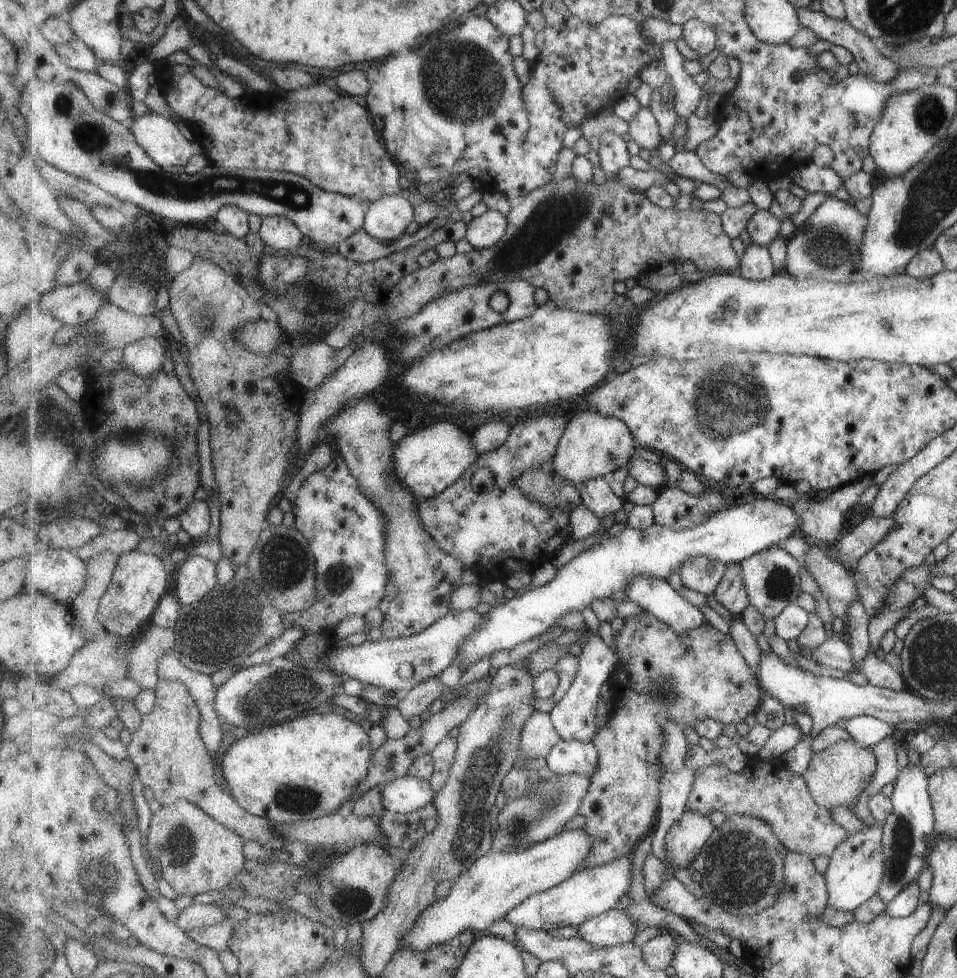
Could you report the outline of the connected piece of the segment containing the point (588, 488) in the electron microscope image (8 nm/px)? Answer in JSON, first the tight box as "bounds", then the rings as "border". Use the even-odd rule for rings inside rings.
{"bounds":[578,478,625,520],"border":[[[593,478],[591,482],[583,482],[578,486],[583,503],[593,510],[601,520],[609,513],[614,514],[623,508],[625,498],[619,498],[610,486],[609,478]]]}

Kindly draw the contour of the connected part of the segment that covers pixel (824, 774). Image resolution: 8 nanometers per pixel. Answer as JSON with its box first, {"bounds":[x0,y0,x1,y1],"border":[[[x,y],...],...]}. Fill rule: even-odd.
{"bounds":[803,738,876,809],"border":[[[847,738],[833,742],[821,752],[815,752],[803,776],[817,804],[829,809],[837,806],[852,809],[853,800],[859,799],[875,770],[876,759],[870,748],[858,746],[853,739]]]}

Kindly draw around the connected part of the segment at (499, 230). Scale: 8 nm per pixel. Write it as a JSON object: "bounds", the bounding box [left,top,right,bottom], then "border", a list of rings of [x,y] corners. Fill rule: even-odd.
{"bounds":[466,210,509,250],"border":[[[488,210],[480,217],[475,217],[468,224],[466,239],[477,250],[485,250],[497,244],[509,229],[508,217],[501,211]]]}

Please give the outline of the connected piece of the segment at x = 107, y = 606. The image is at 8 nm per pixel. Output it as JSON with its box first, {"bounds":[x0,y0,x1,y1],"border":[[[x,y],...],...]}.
{"bounds":[99,551,169,638],"border":[[[137,551],[121,555],[111,585],[107,594],[103,596],[99,608],[99,620],[103,622],[107,633],[117,633],[121,637],[130,638],[143,622],[152,619],[155,610],[166,595],[165,590],[169,584],[167,573],[167,566],[159,556]]]}

